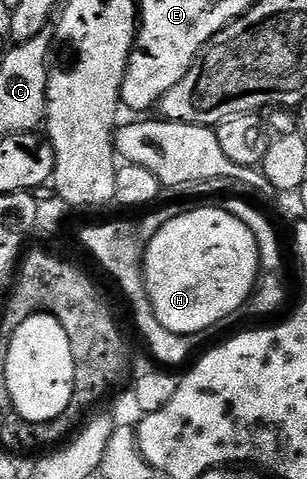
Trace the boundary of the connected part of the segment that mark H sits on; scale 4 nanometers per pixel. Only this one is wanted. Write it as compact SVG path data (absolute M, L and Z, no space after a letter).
M225 207L194 208L191 212L182 212L179 216L171 215L166 225L146 246L146 258L142 262L142 275L146 281L146 293L150 295L152 310L169 332L181 336L198 336L209 328L217 326L221 320L229 318L233 312L242 308L246 299L251 299L258 283L260 254L252 230L240 222Z

